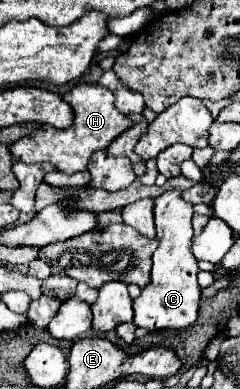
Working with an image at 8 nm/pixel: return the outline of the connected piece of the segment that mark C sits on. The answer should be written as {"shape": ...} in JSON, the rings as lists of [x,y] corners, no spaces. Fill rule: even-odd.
{"shape":[[[179,189],[165,191],[155,199],[155,225],[157,225],[157,239],[159,247],[153,253],[153,269],[151,281],[143,287],[141,295],[133,301],[133,323],[135,327],[143,329],[161,329],[161,323],[173,323],[173,327],[189,327],[197,319],[201,287],[197,283],[197,259],[191,253],[193,243],[193,203],[187,203]]]}

